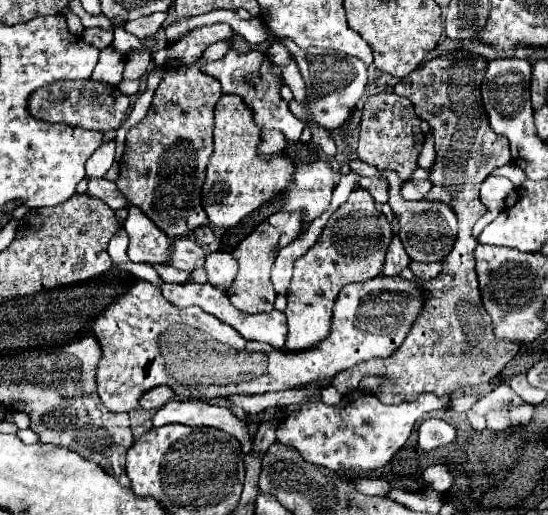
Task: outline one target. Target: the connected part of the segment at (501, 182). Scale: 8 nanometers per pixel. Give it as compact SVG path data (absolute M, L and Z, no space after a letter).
M490 175L482 187L480 187L480 199L486 207L488 213L484 213L476 225L474 225L474 237L478 237L478 233L486 227L486 223L490 223L494 219L494 215L498 215L502 209L504 209L504 199L506 195L514 189L512 181L506 177L496 177L496 175Z

